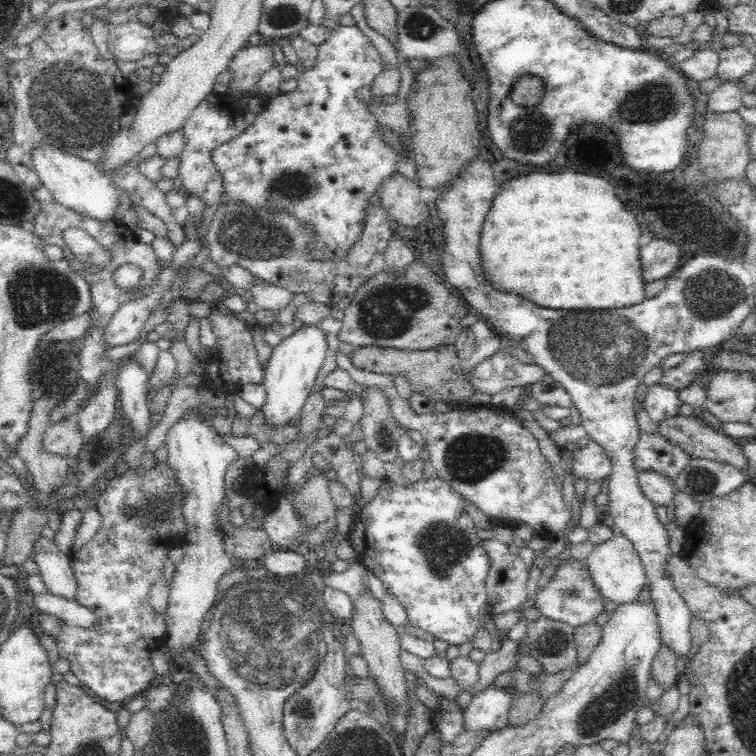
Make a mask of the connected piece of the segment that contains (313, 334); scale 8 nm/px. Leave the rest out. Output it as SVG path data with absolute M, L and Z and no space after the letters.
M302 324L302 326L282 338L272 349L268 363L264 365L265 376L263 379L267 398L262 406L265 422L278 427L289 425L291 420L297 420L301 414L302 406L309 398L319 370L323 367L328 354L328 334L319 324Z

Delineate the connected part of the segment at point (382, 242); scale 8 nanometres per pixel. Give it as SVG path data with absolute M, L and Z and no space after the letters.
M238 203L222 204L212 211L212 220L208 224L208 230L205 234L209 250L208 258L220 270L231 264L238 264L258 279L288 289L292 294L306 292L311 300L325 304L330 309L338 306L338 308L344 310L350 304L356 288L364 284L365 280L374 276L376 272L380 272L386 267L385 250L390 238L393 236L392 227L396 225L396 220L392 219L382 206L369 206L366 213L366 224L362 234L359 240L355 242L352 250L346 255L346 258L344 260L318 261L318 259L310 259L310 253L308 253L310 242L312 242L312 235L308 233L308 227L300 225L292 215L278 213L278 211L272 213L272 211L262 209L262 207L252 209L244 207L244 205L238 205Z

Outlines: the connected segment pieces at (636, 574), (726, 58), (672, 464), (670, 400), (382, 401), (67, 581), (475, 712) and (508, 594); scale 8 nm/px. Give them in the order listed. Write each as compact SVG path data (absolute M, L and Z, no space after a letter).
M614 530L614 534L594 548L585 558L590 576L606 601L614 600L618 604L631 603L638 598L645 584L645 568L634 544L622 532Z
M741 44L726 46L719 52L720 62L717 74L726 80L736 80L750 73L755 68L755 57Z
M642 431L633 461L637 469L655 470L675 481L678 472L688 464L690 458L680 446L671 444L659 433Z
M657 382L648 386L643 404L643 409L648 412L650 419L654 423L658 423L672 418L672 416L677 416L684 403L680 401L678 389L666 387L664 384Z
M362 387L360 399L363 416L359 425L364 433L364 442L382 462L392 462L399 456L398 444L405 435L405 430L400 428L398 419L394 417L390 399L384 395L384 391L376 387Z
M40 535L34 543L33 559L48 593L74 601L79 584L70 565L71 555L64 554L54 541Z
M490 684L484 686L484 690L480 690L478 694L472 697L467 708L463 710L464 728L466 730L500 730L509 724L509 710L513 701L512 692L508 688Z
M484 539L484 548L490 559L490 570L485 578L487 588L488 612L492 615L504 614L510 610L517 609L522 602L526 602L528 594L528 576L531 573L526 569L526 565L518 555L512 554L508 545L498 541L498 539Z

